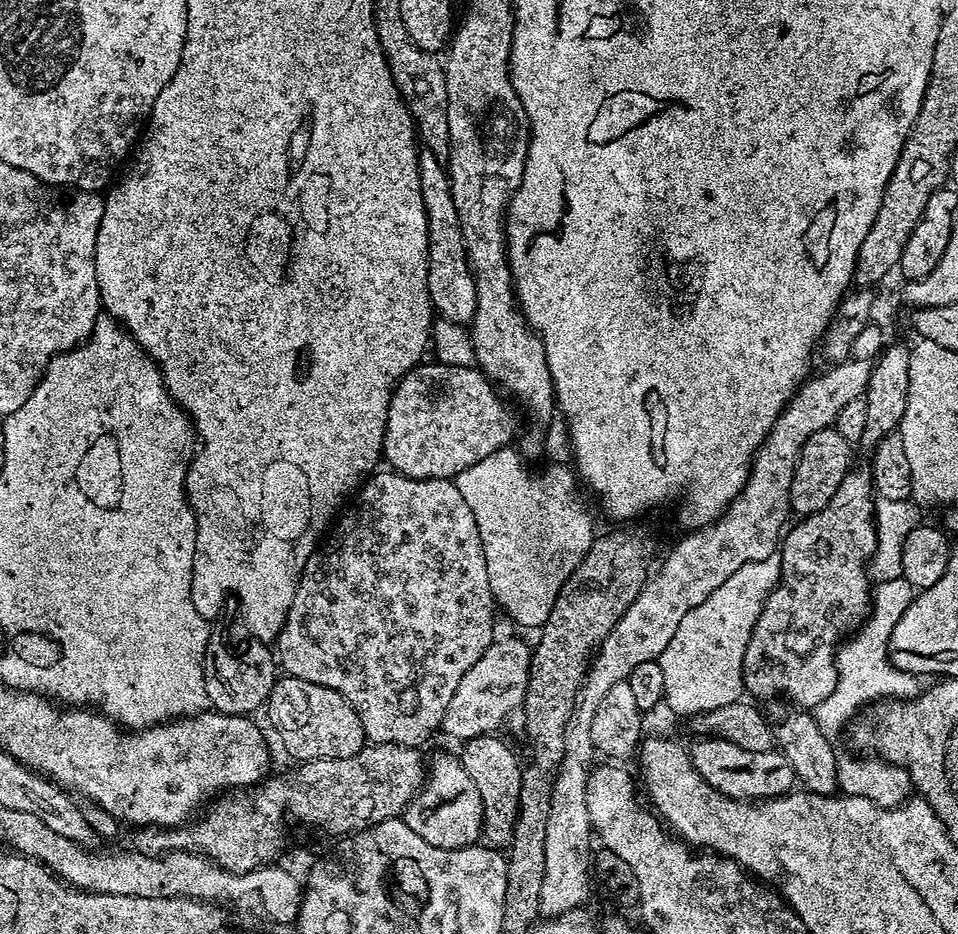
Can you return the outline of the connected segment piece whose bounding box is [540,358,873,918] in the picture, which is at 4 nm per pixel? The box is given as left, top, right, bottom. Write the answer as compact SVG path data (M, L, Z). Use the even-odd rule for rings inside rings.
M849 358L841 364L831 365L827 369L829 372L822 376L813 375L801 383L796 395L774 422L764 444L756 451L744 489L733 498L724 515L704 528L684 534L669 550L668 557L659 561L660 569L649 575L638 598L634 598L626 614L618 618L614 630L610 630L607 638L600 643L592 663L588 665L588 675L584 677L574 710L568 715L564 757L560 771L554 776L550 814L546 822L546 874L542 877L540 899L540 911L545 917L555 918L575 912L588 896L590 856L584 851L594 844L594 829L586 810L586 782L594 764L592 729L598 706L604 703L610 686L627 680L636 666L659 661L662 650L666 650L666 646L670 646L670 638L674 638L674 630L678 630L678 622L682 622L694 606L702 606L702 602L706 602L706 598L710 598L710 594L714 594L714 590L718 590L718 586L722 586L734 570L746 566L746 562L770 558L770 554L777 551L789 523L788 491L790 482L794 482L794 470L798 466L802 446L806 446L806 438L810 438L810 434L818 434L818 430L833 427L846 402L854 402L854 398L864 395L872 365L871 360Z

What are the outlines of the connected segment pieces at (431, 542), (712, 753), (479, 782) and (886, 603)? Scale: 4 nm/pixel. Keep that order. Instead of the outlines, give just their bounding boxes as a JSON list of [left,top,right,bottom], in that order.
[[274,471,494,748],[691,736,797,801],[459,735,522,850],[814,576,922,738]]

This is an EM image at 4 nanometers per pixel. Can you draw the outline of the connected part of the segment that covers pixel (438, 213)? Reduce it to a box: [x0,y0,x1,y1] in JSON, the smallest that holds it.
[418,148,476,325]

